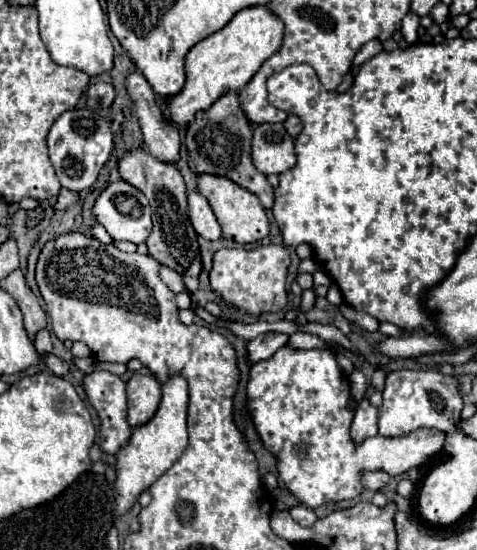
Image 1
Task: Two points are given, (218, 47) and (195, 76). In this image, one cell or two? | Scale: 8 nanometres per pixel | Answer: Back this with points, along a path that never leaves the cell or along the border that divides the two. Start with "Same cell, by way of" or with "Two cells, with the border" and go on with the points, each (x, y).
Same cell, by way of (196, 65)

